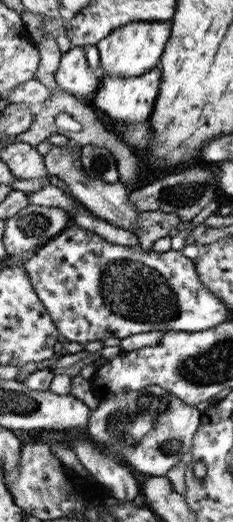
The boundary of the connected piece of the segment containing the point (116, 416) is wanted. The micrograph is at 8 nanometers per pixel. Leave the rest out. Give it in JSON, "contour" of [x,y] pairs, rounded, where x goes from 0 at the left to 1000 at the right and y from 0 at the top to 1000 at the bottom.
{"contour":[[[639,739],[429,766],[382,797],[378,841],[592,904],[644,914],[708,912],[828,858],[824,835],[858,820],[863,797],[841,778],[781,770],[691,739]]]}

